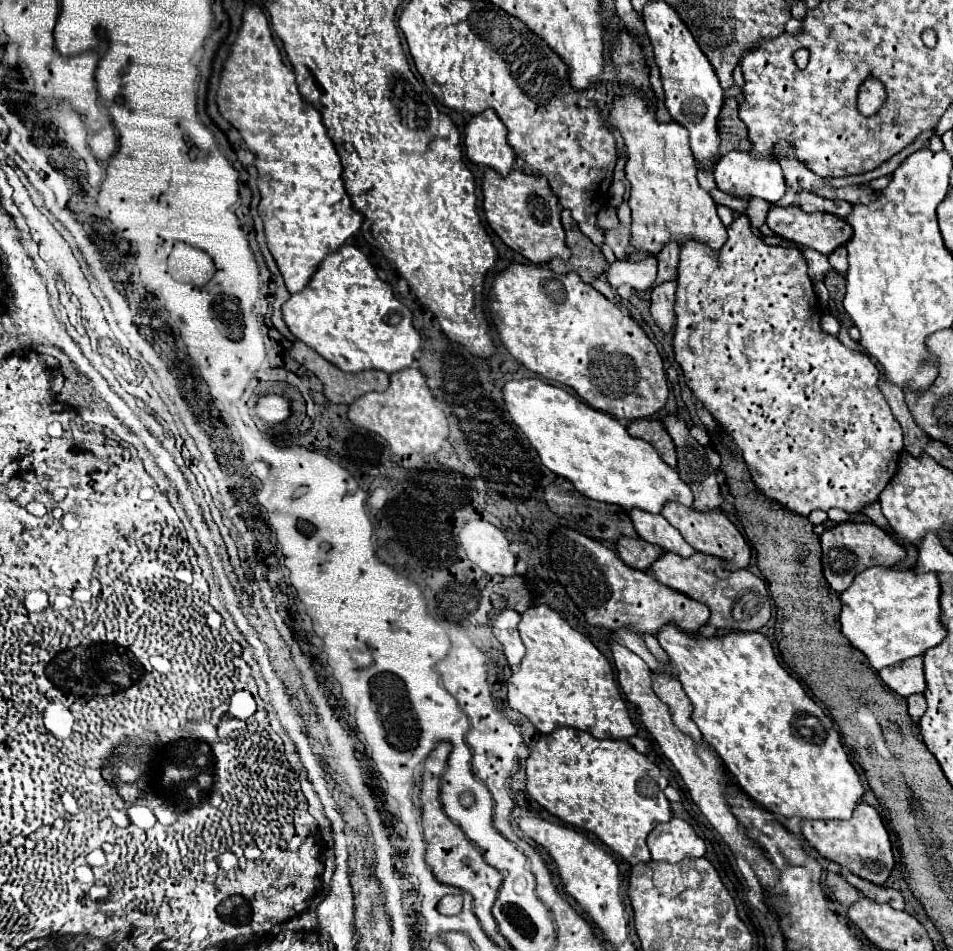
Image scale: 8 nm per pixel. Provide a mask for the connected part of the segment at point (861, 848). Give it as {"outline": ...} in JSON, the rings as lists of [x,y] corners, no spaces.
{"outline":[[[864,802],[856,806],[850,820],[836,820],[836,822],[804,820],[802,834],[824,858],[848,868],[852,874],[876,886],[882,886],[894,868],[894,856],[892,856],[892,844],[890,844],[888,830],[884,828],[880,814]]]}

